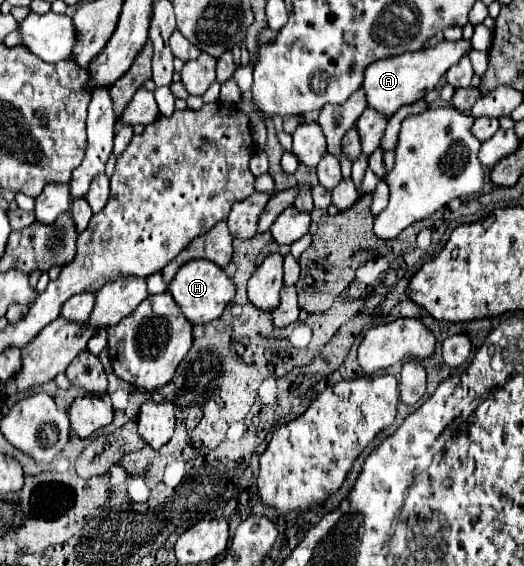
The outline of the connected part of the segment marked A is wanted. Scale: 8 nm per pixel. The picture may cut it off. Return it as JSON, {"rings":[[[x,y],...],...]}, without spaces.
{"rings":[[[444,39],[442,43],[428,47],[428,49],[408,51],[398,57],[388,57],[388,59],[376,61],[374,65],[370,65],[370,69],[366,69],[364,83],[362,83],[362,87],[366,89],[368,107],[378,109],[382,115],[390,117],[404,103],[420,101],[428,91],[432,91],[436,87],[440,77],[470,51],[472,51],[472,41],[468,41],[468,39],[460,39],[460,41]]]}

